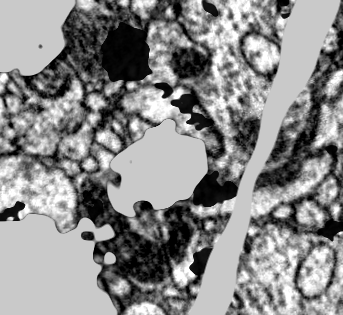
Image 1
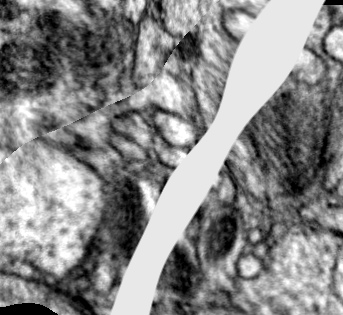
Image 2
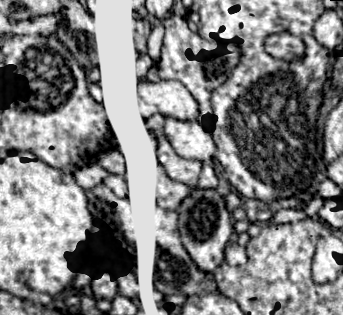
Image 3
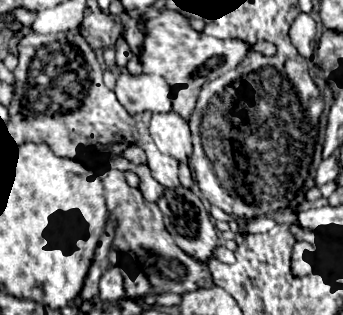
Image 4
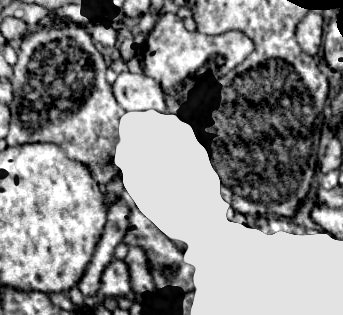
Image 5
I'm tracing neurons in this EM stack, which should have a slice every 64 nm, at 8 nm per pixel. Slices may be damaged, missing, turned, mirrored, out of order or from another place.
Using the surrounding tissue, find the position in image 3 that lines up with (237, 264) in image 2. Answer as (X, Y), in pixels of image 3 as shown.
(224, 252)

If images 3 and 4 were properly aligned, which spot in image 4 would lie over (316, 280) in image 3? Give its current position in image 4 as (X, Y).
(290, 280)

